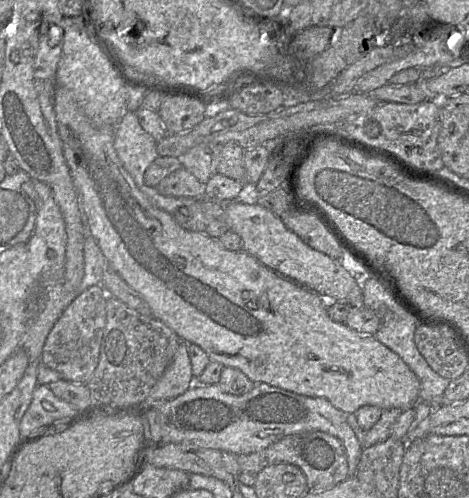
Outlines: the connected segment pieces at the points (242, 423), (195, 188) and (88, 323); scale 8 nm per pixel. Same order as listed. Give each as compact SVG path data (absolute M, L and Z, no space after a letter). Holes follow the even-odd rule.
M255 383L251 391L241 396L223 392L218 384L196 385L174 399L151 403L150 409L139 403L125 408L120 414L134 415L141 420L144 426L144 448L147 450L162 444L181 443L240 456L266 449L286 436L324 432L342 444L348 477L355 476L363 450L347 422L348 414L335 408L328 400L299 395L266 383ZM149 431L153 438L149 436Z
M183 167L166 176L156 188L164 196L205 197L205 184Z
M99 285L80 293L62 312L51 328L41 354L40 362L61 374L62 379L85 384L97 367L101 339L106 325L106 302L108 294Z

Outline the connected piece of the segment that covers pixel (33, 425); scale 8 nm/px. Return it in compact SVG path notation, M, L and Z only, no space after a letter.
M39 384L36 386L32 401L20 421L20 435L21 437L29 435L53 422L74 418L81 412L55 396L48 385Z

